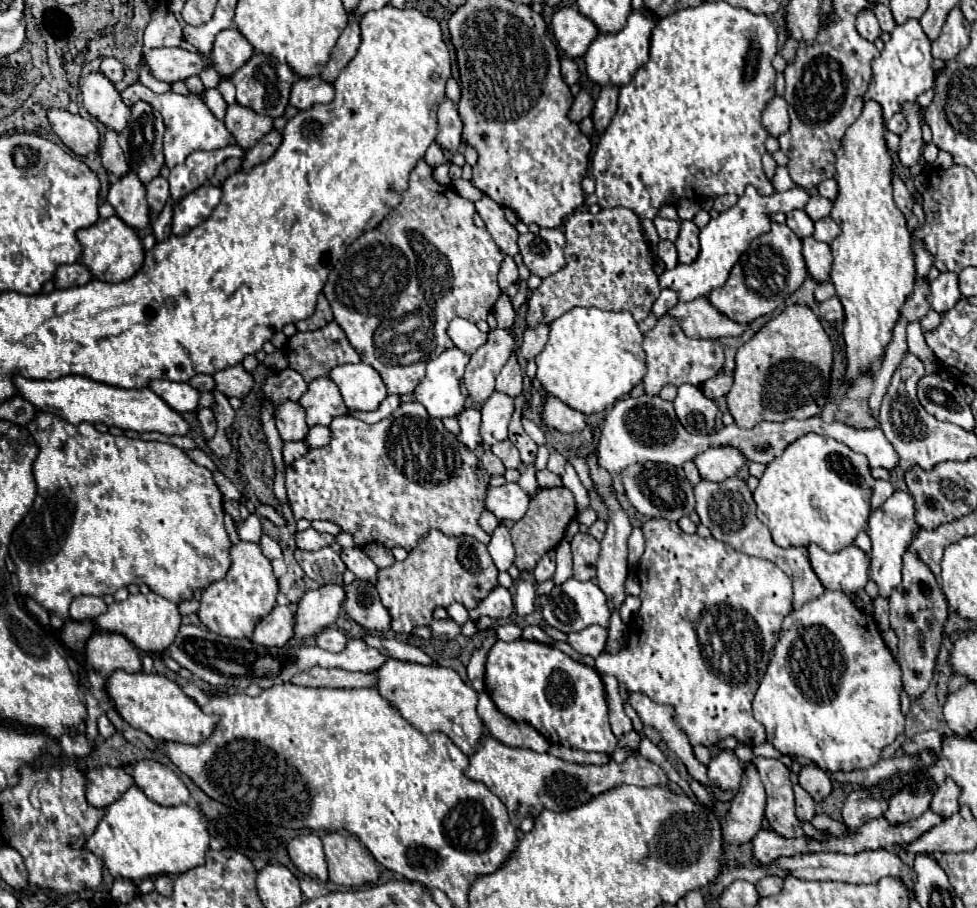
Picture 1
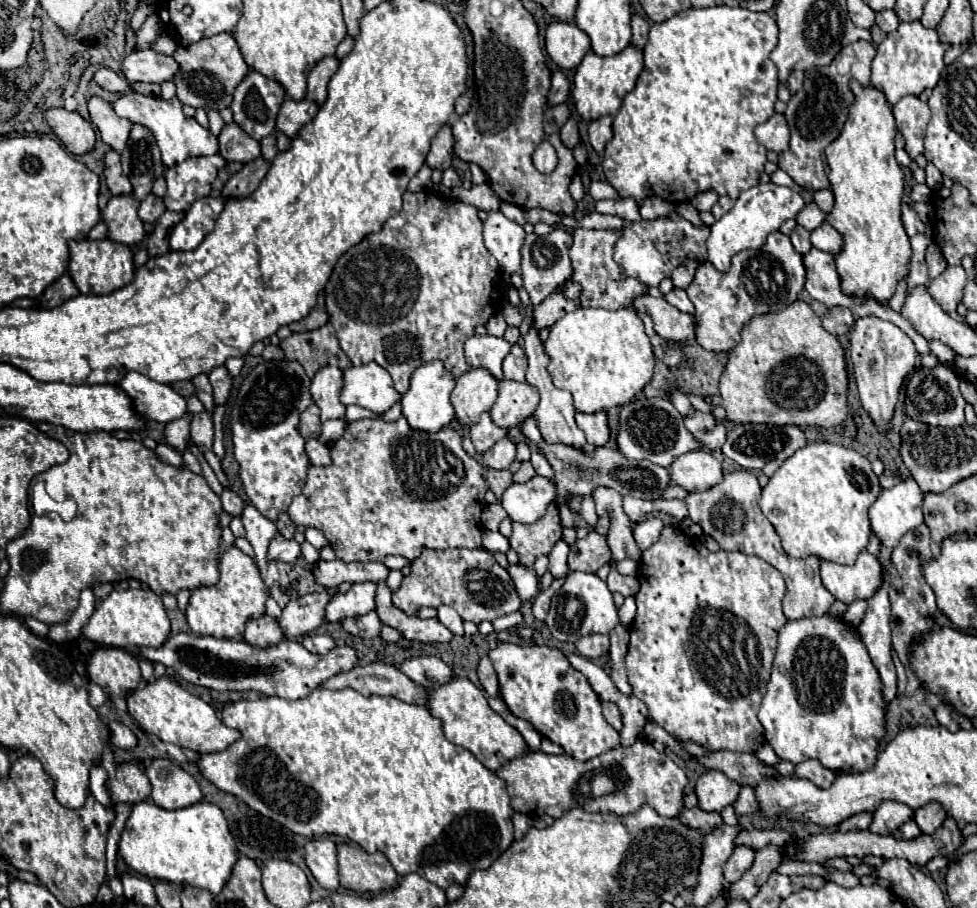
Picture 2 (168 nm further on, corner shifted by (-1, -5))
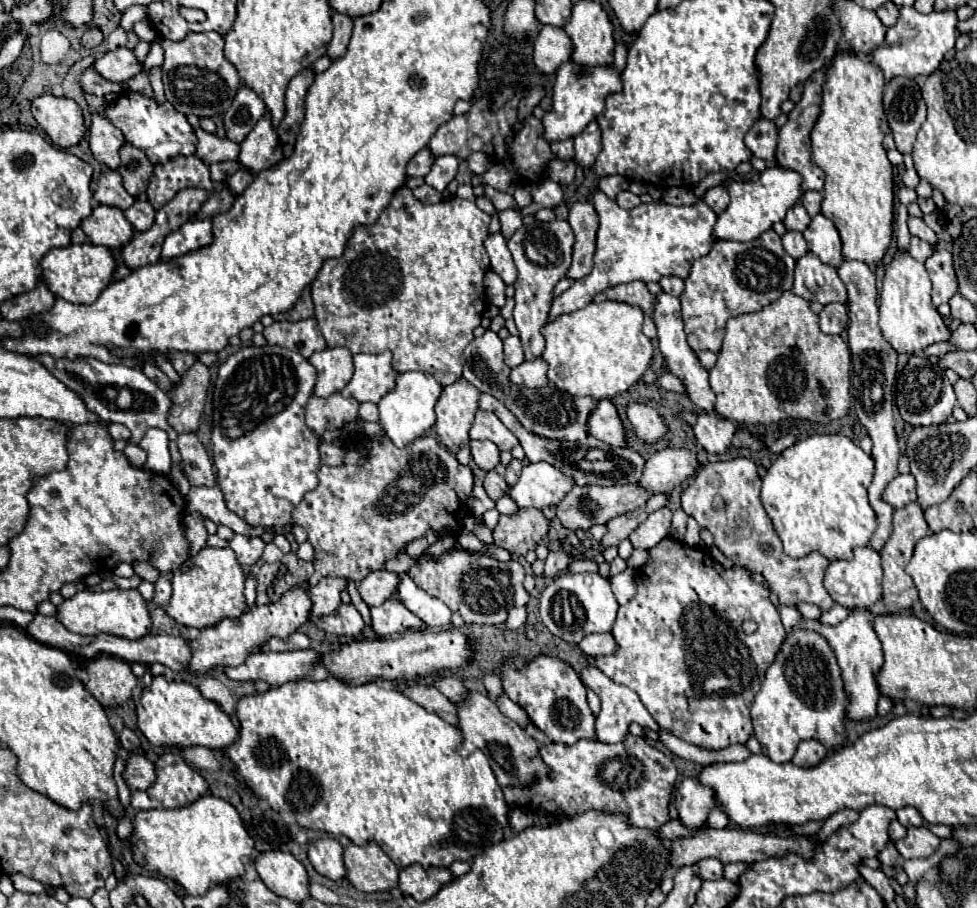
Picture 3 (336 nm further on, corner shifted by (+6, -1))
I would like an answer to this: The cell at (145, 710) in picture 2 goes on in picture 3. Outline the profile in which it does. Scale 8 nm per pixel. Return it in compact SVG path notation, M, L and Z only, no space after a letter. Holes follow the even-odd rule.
M155 676L151 686L143 688L135 712L139 730L157 746L205 746L211 750L223 750L239 736L231 718L215 702L203 698L195 686L175 680L167 682L165 676Z

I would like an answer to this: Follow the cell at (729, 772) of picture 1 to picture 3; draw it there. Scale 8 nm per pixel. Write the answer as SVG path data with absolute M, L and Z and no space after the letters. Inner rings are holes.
M685 778L675 796L675 806L679 810L681 822L693 828L705 824L709 810L715 804L717 798L713 798L713 790L709 790L709 786L701 786L697 778Z

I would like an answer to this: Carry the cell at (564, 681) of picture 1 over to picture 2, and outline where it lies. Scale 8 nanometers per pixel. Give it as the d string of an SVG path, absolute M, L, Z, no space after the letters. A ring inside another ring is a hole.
M498 644L490 650L488 658L494 664L500 680L500 696L510 712L532 722L534 728L552 742L558 740L568 756L588 760L620 746L618 732L602 716L600 698L558 648Z

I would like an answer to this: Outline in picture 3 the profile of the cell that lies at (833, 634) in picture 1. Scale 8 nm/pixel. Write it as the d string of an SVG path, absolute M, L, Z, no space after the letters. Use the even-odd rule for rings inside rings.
M793 628L785 634L785 640L783 640L775 660L765 674L761 690L755 694L755 700L751 704L755 738L759 740L765 754L773 762L789 762L793 758L793 754L797 752L799 742L809 740L809 738L821 742L827 750L837 750L837 746L843 746L843 740L847 738L847 730L845 730L847 706L849 706L849 696L845 694L841 668L837 666L837 658L833 654L833 648L829 646L827 638L823 638L815 630Z

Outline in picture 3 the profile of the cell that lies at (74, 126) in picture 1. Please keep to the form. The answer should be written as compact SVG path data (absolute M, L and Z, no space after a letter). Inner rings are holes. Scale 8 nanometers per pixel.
M41 96L31 102L31 112L37 124L47 132L51 142L59 148L69 148L79 144L85 134L85 124L81 108L69 98Z

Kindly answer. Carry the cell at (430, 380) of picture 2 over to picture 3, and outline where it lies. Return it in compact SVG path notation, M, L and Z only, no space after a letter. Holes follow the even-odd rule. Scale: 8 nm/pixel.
M411 370L411 372L401 372L397 376L395 390L389 392L387 396L381 398L379 406L379 424L385 430L385 434L401 448L409 444L411 440L423 436L433 428L435 422L435 404L441 394L441 384L431 376L421 370Z

